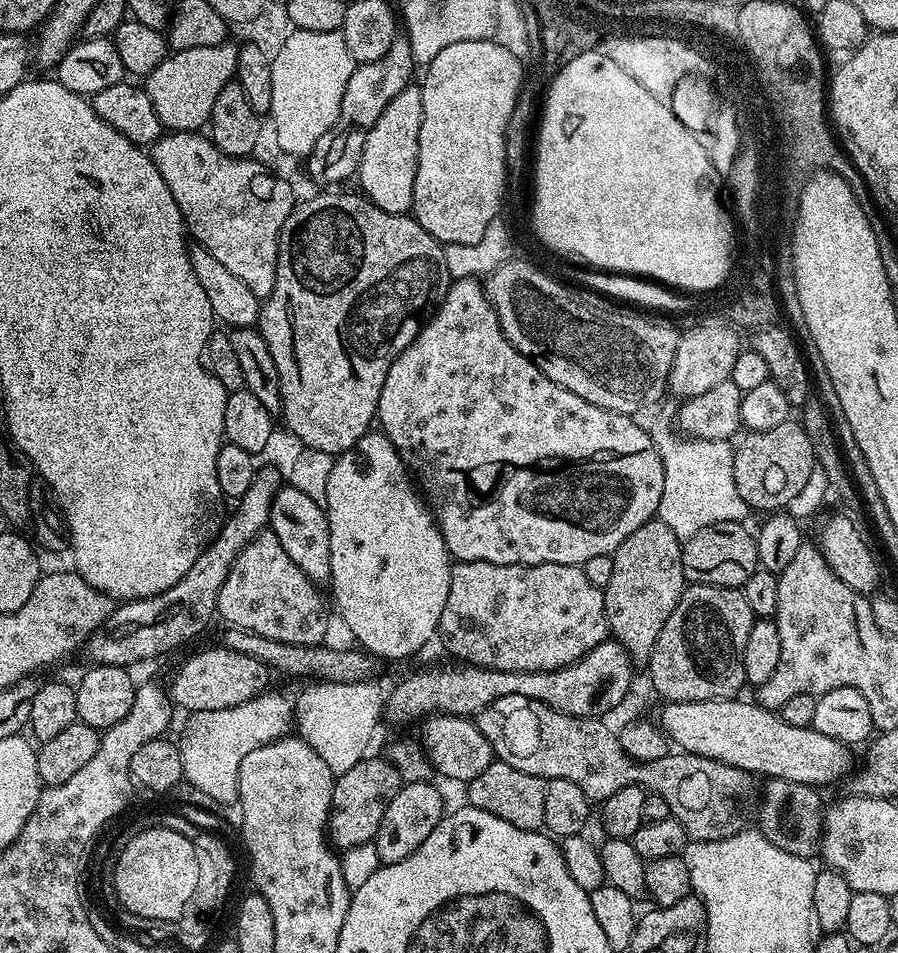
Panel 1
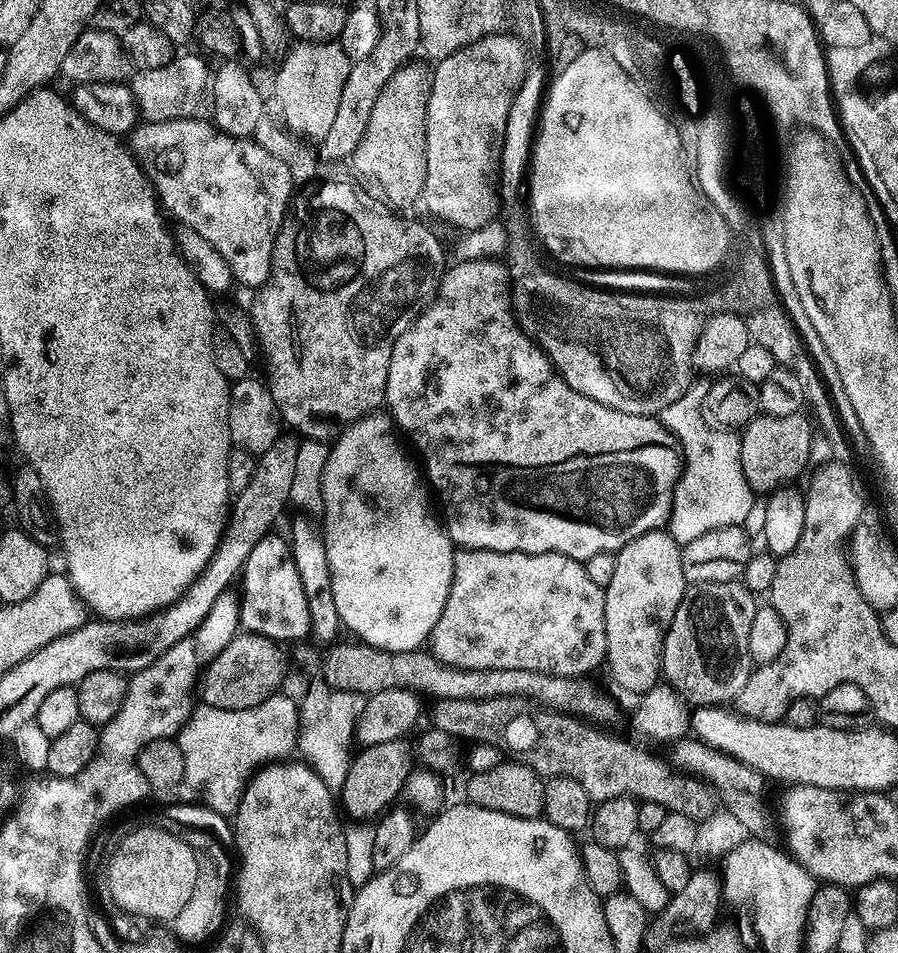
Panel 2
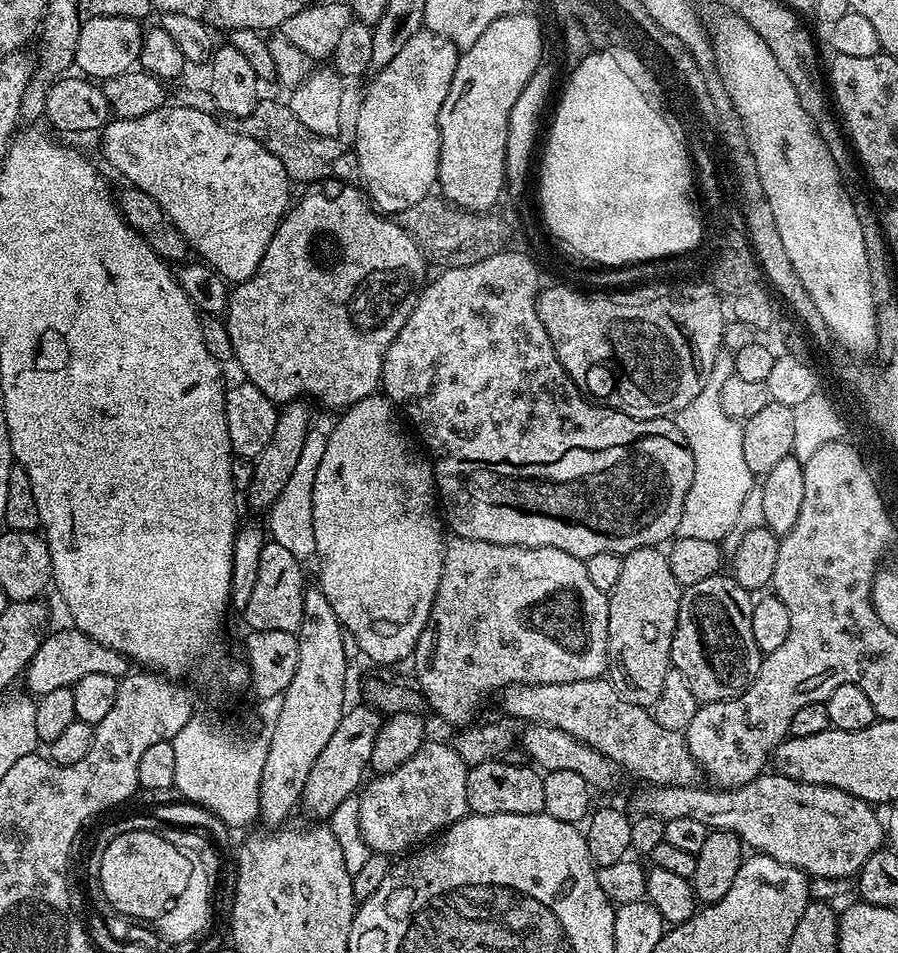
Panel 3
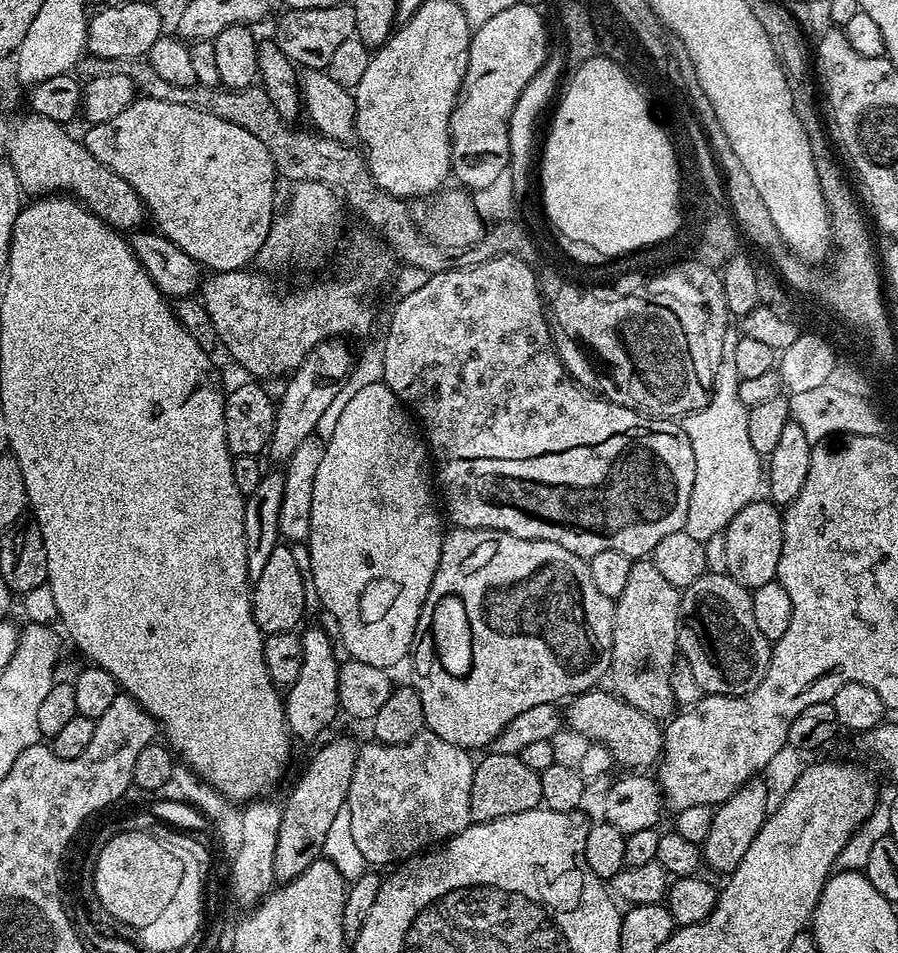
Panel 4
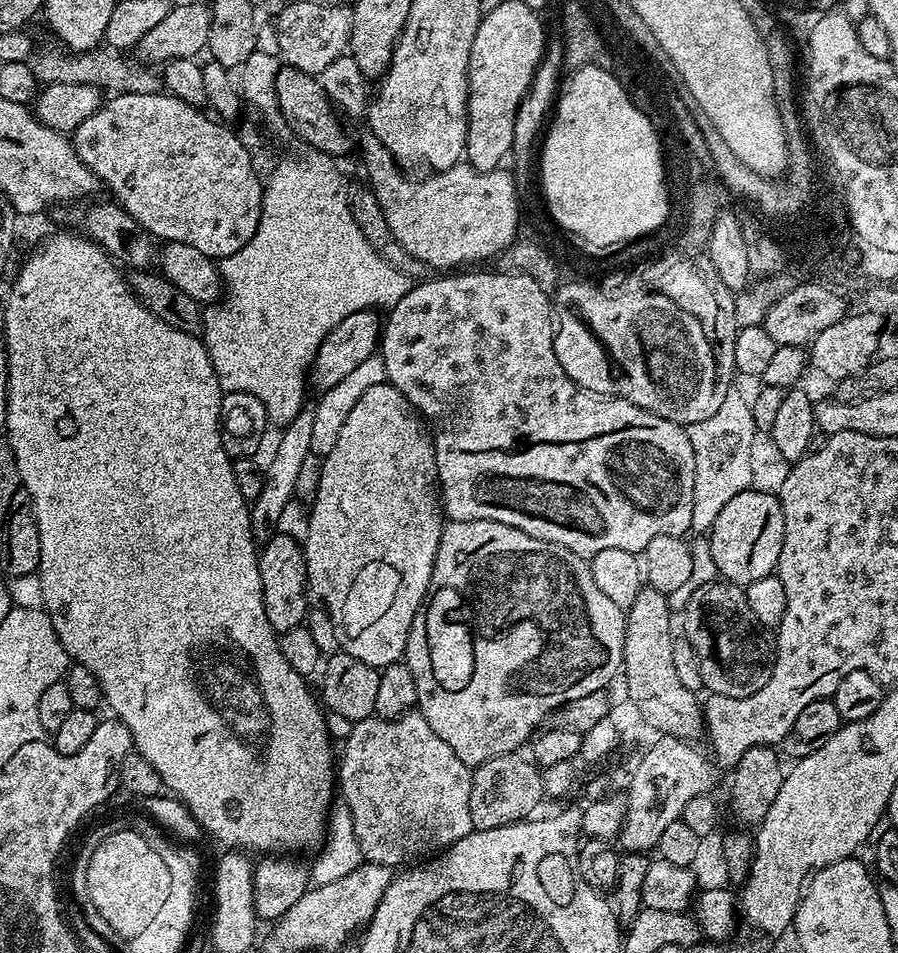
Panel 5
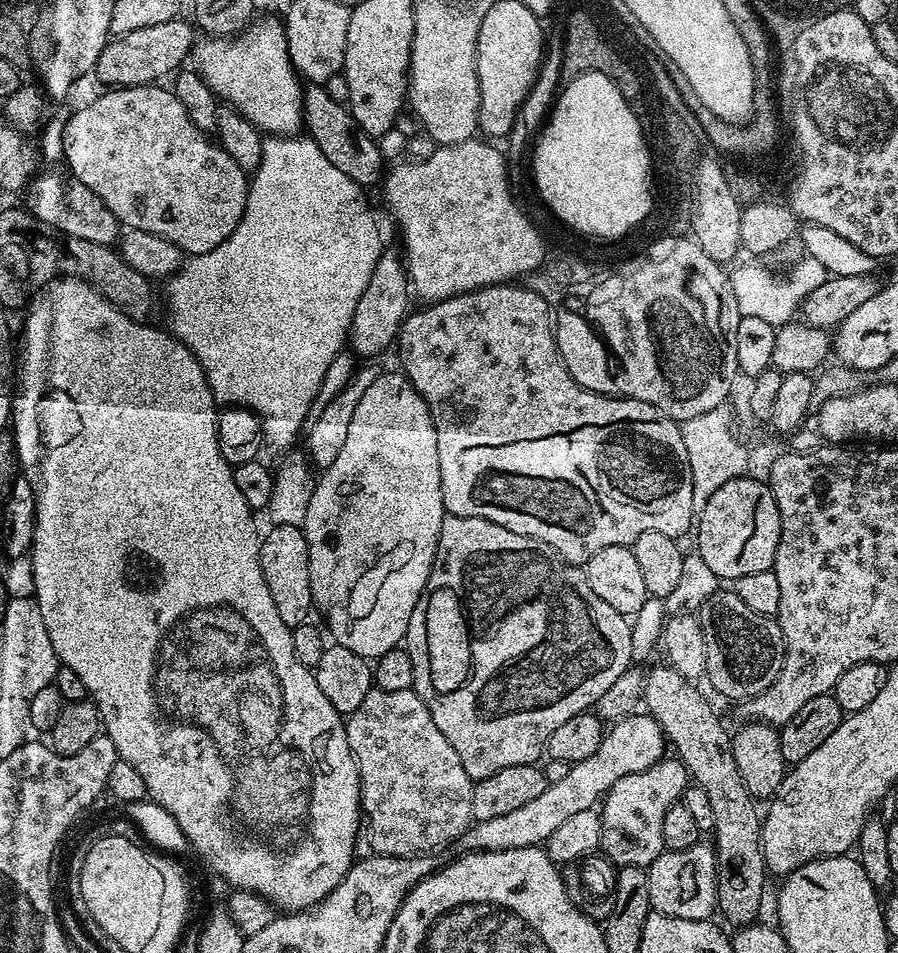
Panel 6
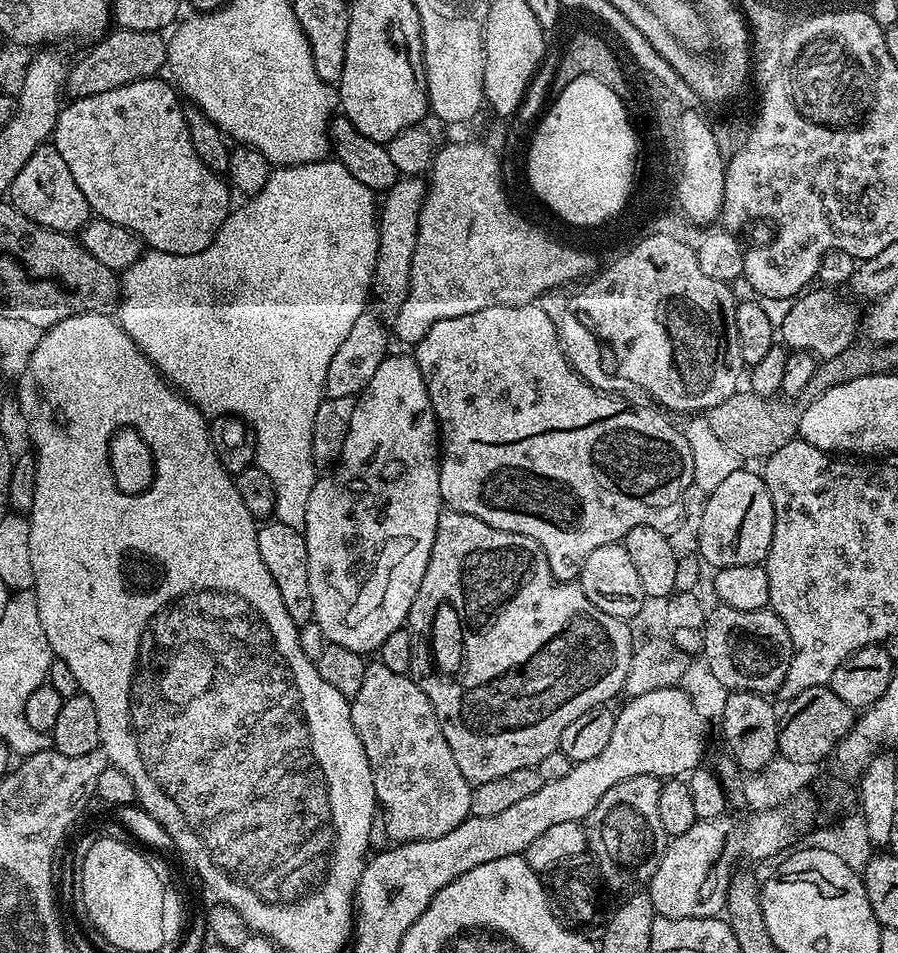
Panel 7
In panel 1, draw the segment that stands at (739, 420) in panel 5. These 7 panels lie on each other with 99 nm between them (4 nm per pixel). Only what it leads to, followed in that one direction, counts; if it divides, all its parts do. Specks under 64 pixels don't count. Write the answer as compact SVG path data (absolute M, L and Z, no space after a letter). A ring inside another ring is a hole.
M660 424L650 432L664 467L664 485L658 519L666 522L680 541L694 538L698 530L714 526L714 522L744 522L750 515L738 486L734 486L733 445L726 440L693 440L671 436L668 428Z

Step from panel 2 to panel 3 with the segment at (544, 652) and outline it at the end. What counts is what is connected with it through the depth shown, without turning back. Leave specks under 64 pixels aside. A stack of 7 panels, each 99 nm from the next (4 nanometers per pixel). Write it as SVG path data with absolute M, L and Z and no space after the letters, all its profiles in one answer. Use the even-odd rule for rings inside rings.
M456 536L447 541L444 549L442 578L438 582L438 590L432 603L428 625L422 630L416 643L416 651L412 653L410 660L411 663L416 663L417 682L415 683L427 707L429 709L432 707L446 723L464 726L473 719L471 716L475 714L476 707L491 692L499 693L511 684L564 683L603 677L608 663L608 597L602 590L598 590L598 586L594 586L594 582L590 582L590 574L586 574L584 561L577 556L571 556L557 548L506 546Z

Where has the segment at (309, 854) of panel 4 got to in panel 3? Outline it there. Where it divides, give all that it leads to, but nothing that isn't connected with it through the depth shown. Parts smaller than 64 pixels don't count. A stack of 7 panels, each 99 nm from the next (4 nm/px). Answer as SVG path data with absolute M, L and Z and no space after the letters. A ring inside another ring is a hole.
M349 707L345 711L344 717L338 722L333 736L330 737L330 742L326 742L322 754L314 758L314 766L310 766L310 778L306 778L300 804L312 815L309 817L313 821L324 822L331 818L334 810L338 810L338 805L346 802L346 798L350 798L361 787L365 779L364 768L366 772L372 763L374 738L378 738L382 716L374 708L359 707Z

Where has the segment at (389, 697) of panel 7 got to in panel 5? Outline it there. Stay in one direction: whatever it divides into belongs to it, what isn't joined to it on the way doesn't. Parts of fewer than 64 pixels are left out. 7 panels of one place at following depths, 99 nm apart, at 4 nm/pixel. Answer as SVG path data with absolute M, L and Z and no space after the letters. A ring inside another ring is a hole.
M420 711L406 712L396 720L383 720L382 717L373 714L367 716L365 720L355 721L349 728L352 729L349 730L348 741L344 744L344 757L339 757L338 760L338 792L339 795L340 792L344 795L341 796L343 804L350 806L350 814L354 818L354 834L358 834L358 846L367 863L381 864L396 870L401 866L411 865L421 858L439 854L451 844L457 844L462 838L470 835L474 830L470 822L472 768L464 764L462 758L458 758L458 754L454 754L454 750L450 750L450 746L446 746L446 742L442 742L442 738L438 738L438 734L434 734L434 730L430 730L430 722L426 722L426 718Z

